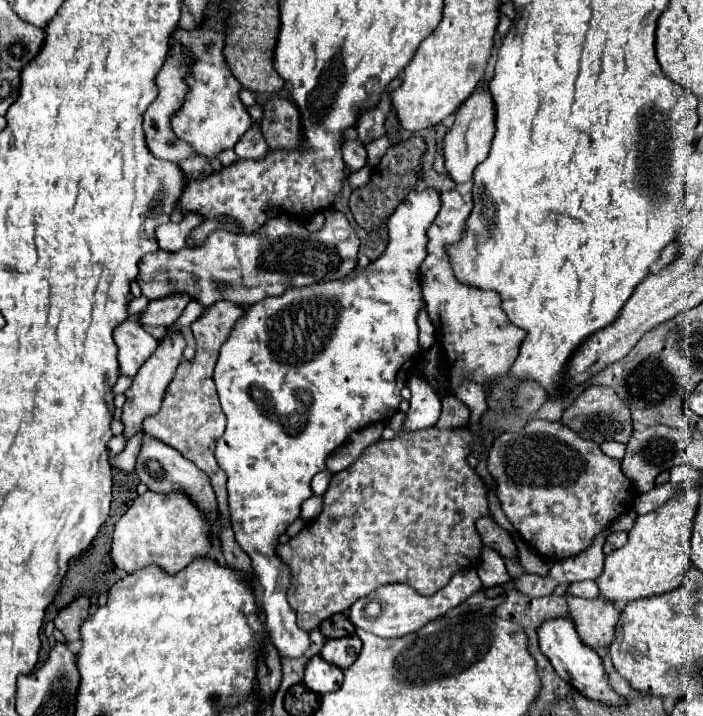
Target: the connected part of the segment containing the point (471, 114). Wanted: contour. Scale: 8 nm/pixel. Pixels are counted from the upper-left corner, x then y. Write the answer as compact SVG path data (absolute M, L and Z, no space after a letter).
M476 87L476 91L470 95L470 99L464 101L462 107L456 111L456 123L452 125L452 129L448 131L448 135L444 139L446 169L458 185L470 181L476 165L488 157L492 135L494 135L494 103L492 103L488 89Z

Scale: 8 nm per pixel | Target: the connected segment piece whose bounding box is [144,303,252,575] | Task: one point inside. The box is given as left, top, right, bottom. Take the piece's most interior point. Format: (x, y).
(191, 420)

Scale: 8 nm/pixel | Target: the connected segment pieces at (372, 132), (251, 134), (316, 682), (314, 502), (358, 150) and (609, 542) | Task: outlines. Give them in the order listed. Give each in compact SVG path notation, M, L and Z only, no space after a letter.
M384 95L384 99L380 101L380 105L376 109L366 111L364 115L360 115L356 131L358 131L362 143L370 143L370 141L380 139L380 137L386 135L384 119L386 119L388 113L390 113L390 99L388 99L388 95Z
M252 123L252 127L236 143L234 151L240 159L262 159L268 153L268 145L266 145L266 139L262 137L258 123Z
M316 655L316 659L308 661L308 671L304 673L304 683L310 691L318 695L326 695L340 689L342 671L330 663L326 663L322 657Z
M322 497L306 499L306 501L300 505L300 519L304 519L304 521L314 519L314 517L320 513L320 503L322 503Z
M352 139L344 141L344 163L350 171L360 171L366 165L366 159L368 153L360 141L352 141Z
M614 532L606 537L606 543L604 543L604 555L610 555L614 549L622 547L628 540L627 532Z

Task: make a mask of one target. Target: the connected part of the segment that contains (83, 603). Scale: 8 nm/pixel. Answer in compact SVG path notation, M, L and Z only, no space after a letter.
M76 597L56 615L54 625L64 633L64 637L70 643L80 641L80 627L88 617L88 607L90 607L90 601L86 597Z

